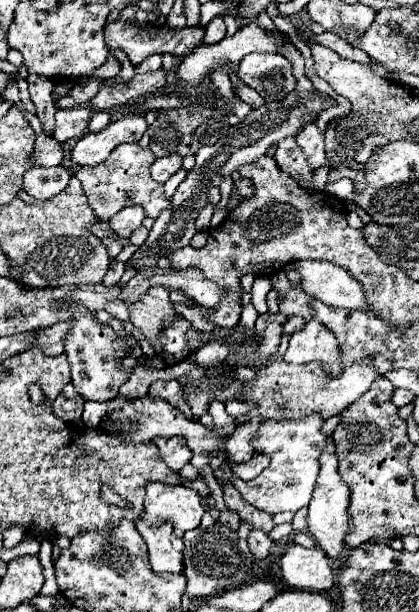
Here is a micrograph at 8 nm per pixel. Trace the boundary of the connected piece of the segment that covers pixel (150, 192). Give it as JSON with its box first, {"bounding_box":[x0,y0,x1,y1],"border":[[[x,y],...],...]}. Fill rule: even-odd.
{"bounding_box":[75,143,169,221],"border":[[[121,143],[107,161],[95,167],[77,167],[75,177],[81,181],[83,191],[87,195],[89,207],[101,221],[109,221],[123,207],[141,205],[147,217],[157,219],[163,209],[169,207],[169,199],[163,195],[163,185],[151,179],[149,167],[155,163],[155,155],[151,149],[143,149],[139,143]]]}

